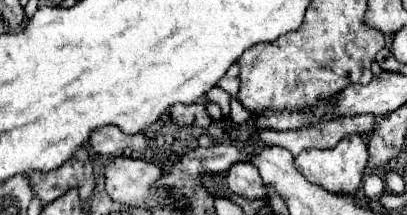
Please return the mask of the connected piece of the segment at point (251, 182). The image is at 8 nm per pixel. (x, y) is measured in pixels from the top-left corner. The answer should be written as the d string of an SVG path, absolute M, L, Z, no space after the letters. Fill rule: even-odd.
M236 163L226 175L228 189L246 199L266 199L264 183L258 169L252 163Z

